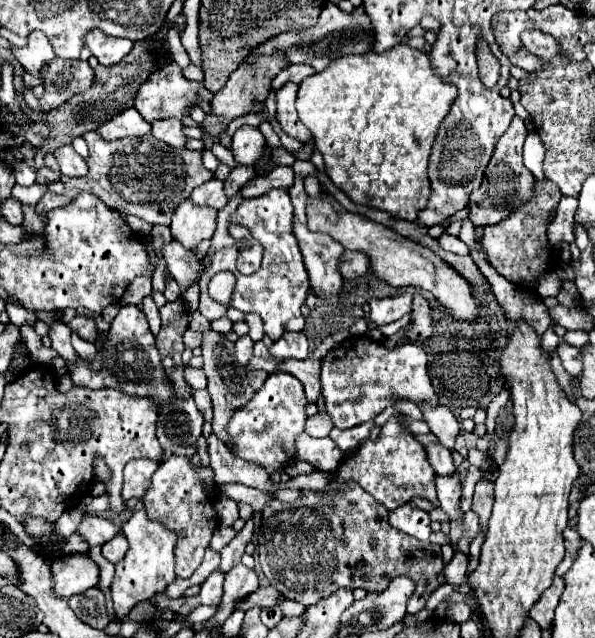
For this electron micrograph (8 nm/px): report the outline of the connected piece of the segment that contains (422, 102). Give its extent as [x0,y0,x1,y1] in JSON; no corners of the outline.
[296,43,456,228]

